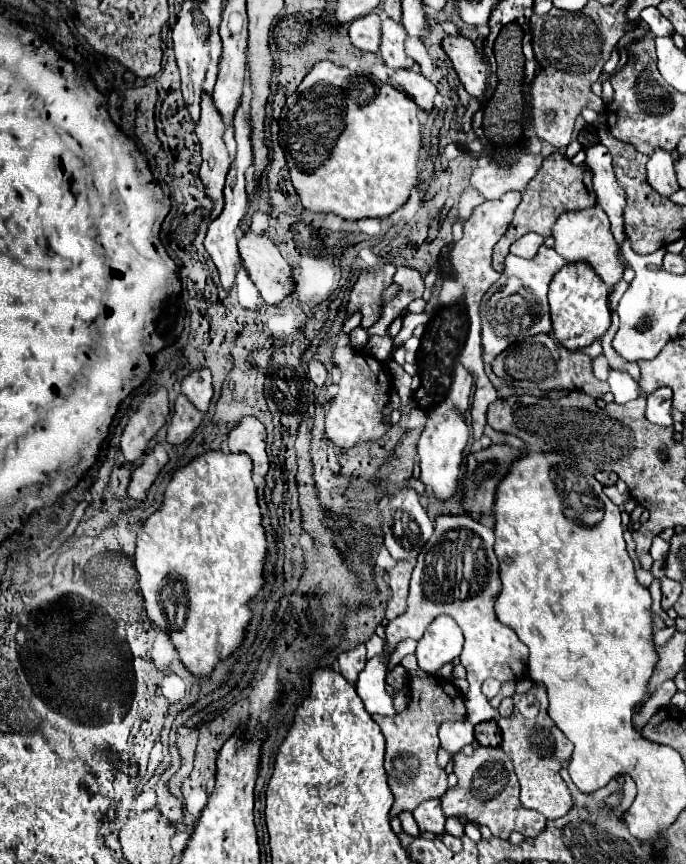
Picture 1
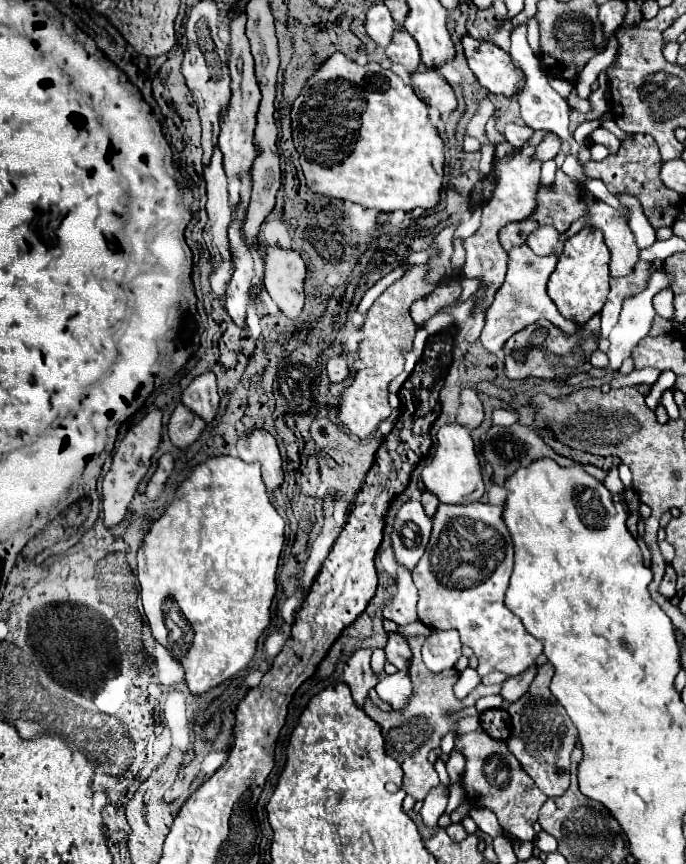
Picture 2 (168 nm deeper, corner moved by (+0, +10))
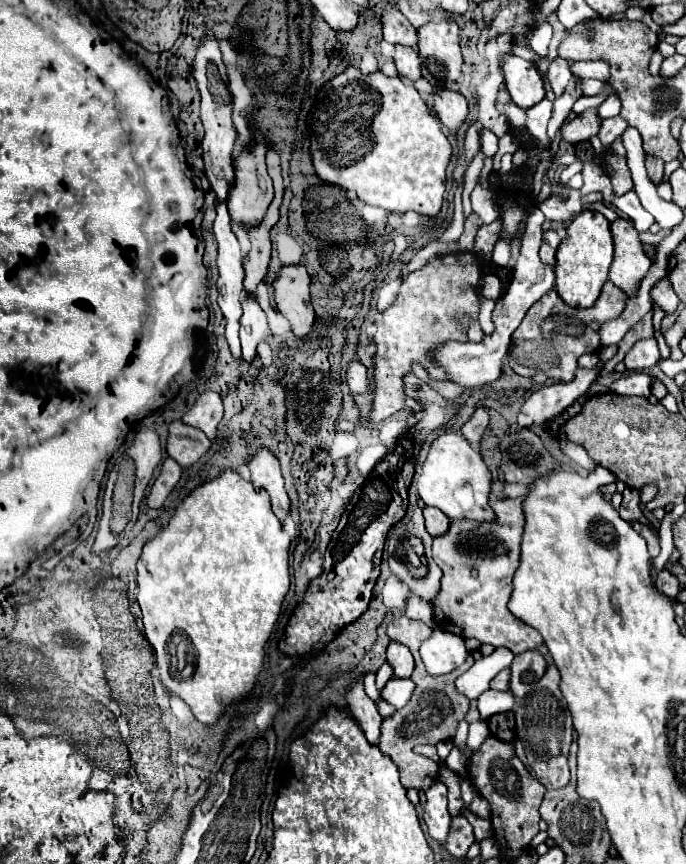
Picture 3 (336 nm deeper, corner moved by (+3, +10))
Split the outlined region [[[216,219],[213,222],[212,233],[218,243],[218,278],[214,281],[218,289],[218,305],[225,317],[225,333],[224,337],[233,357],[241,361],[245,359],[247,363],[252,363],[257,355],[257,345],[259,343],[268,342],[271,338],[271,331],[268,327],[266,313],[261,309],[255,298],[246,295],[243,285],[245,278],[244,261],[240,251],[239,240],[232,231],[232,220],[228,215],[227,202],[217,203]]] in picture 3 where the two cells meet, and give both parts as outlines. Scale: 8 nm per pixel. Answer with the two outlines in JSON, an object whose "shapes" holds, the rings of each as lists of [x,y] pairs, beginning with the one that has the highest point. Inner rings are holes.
{"shapes":[[[[227,202],[217,203],[216,205],[216,219],[213,222],[212,233],[218,243],[218,257],[217,257],[217,267],[218,267],[218,278],[214,281],[218,289],[218,305],[222,314],[225,317],[225,333],[224,337],[227,343],[229,343],[229,348],[233,357],[241,361],[242,358],[242,348],[240,345],[240,319],[243,315],[242,302],[244,299],[244,294],[246,294],[243,281],[245,278],[244,271],[244,261],[242,260],[242,253],[240,251],[239,240],[237,236],[232,231],[232,220],[230,215],[228,215]]],[[[244,294],[242,310],[239,330],[242,359],[245,359],[247,363],[252,363],[257,355],[257,345],[262,341],[268,342],[271,338],[271,331],[266,313],[255,298]]]]}

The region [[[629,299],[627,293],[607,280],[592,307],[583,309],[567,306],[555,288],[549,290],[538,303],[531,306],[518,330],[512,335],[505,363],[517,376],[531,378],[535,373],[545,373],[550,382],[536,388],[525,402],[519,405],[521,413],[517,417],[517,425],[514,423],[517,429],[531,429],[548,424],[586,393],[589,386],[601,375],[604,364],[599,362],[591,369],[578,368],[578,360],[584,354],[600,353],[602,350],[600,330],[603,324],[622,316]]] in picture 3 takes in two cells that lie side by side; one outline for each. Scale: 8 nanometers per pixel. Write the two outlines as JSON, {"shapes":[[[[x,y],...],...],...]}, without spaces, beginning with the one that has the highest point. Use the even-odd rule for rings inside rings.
{"shapes":[[[[607,280],[597,302],[592,307],[583,309],[567,306],[557,290],[552,288],[538,303],[531,306],[518,330],[514,331],[505,363],[517,376],[531,378],[535,373],[545,373],[550,382],[573,380],[579,358],[584,354],[600,353],[600,330],[603,324],[622,316],[629,299],[627,293]]],[[[599,362],[594,368],[578,368],[573,380],[568,382],[549,382],[530,393],[519,405],[521,413],[517,417],[517,429],[533,428],[548,424],[564,413],[571,404],[585,394],[589,386],[601,375],[604,364]]]]}

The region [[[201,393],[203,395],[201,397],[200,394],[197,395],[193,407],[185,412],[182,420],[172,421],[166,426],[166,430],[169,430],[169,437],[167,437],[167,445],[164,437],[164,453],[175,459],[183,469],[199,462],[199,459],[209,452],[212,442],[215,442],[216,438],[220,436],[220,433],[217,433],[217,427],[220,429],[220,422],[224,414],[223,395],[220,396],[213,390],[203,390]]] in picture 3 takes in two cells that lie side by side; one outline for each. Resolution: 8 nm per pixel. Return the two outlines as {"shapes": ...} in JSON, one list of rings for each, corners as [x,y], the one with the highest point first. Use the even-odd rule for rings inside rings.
{"shapes":[[[[213,390],[201,391],[203,395],[197,395],[194,405],[182,418],[182,423],[187,426],[195,427],[208,437],[209,441],[215,442],[220,436],[217,427],[220,429],[223,417],[222,396]]],[[[182,420],[172,421],[166,426],[166,430],[169,430],[169,437],[167,445],[164,437],[164,453],[175,459],[183,469],[194,466],[212,446],[212,442],[202,431],[187,426]]]]}

